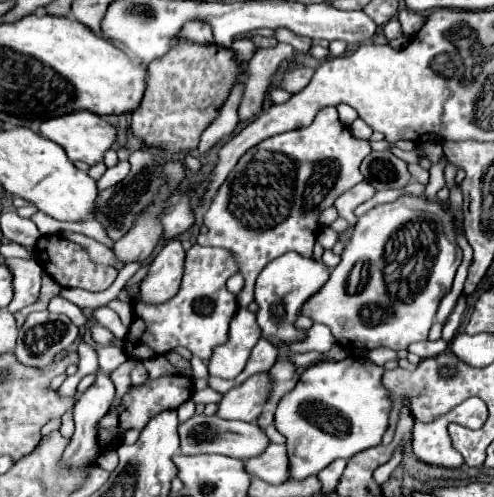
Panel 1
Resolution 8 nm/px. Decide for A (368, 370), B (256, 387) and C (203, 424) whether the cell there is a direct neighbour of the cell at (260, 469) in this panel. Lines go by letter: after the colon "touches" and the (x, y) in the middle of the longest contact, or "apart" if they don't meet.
A: touches (288, 459)
B: apart
C: touches (258, 454)

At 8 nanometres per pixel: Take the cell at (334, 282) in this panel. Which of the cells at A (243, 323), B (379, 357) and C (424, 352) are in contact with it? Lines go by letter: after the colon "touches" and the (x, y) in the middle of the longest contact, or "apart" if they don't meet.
A: apart
B: touches (384, 347)
C: touches (416, 342)

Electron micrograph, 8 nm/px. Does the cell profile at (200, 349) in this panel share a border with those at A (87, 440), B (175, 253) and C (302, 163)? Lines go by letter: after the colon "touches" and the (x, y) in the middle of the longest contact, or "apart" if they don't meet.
A: touches (125, 354)
B: touches (172, 294)
C: touches (225, 248)

